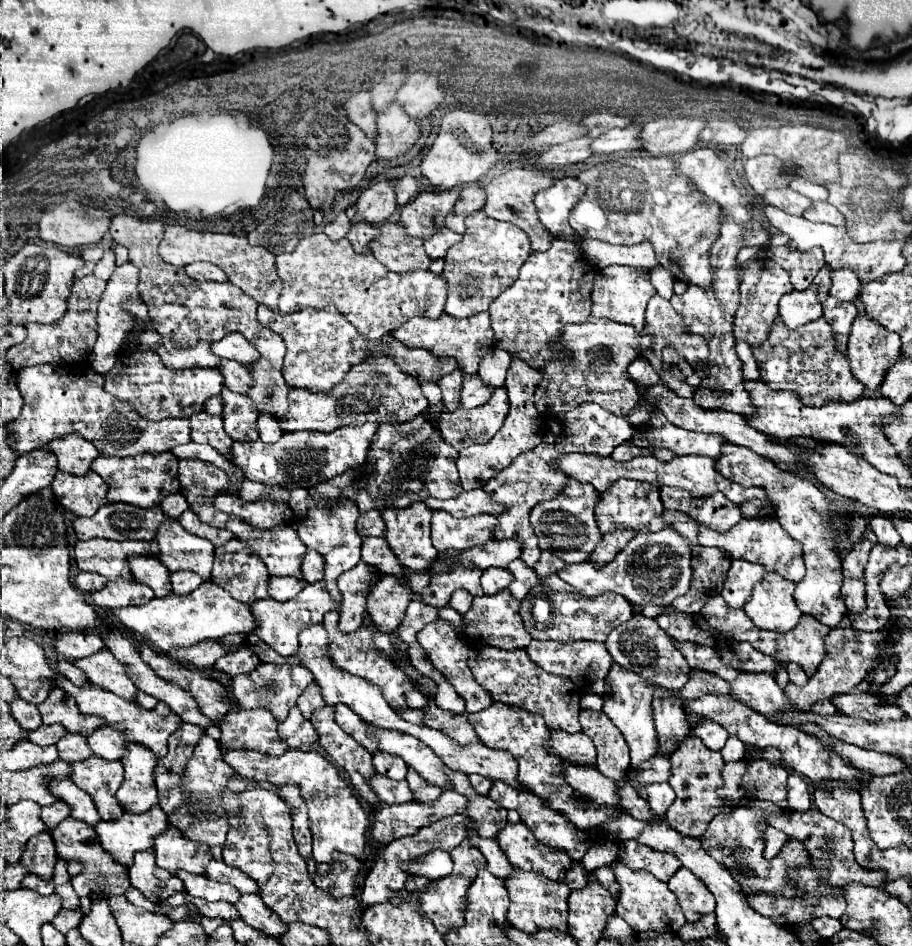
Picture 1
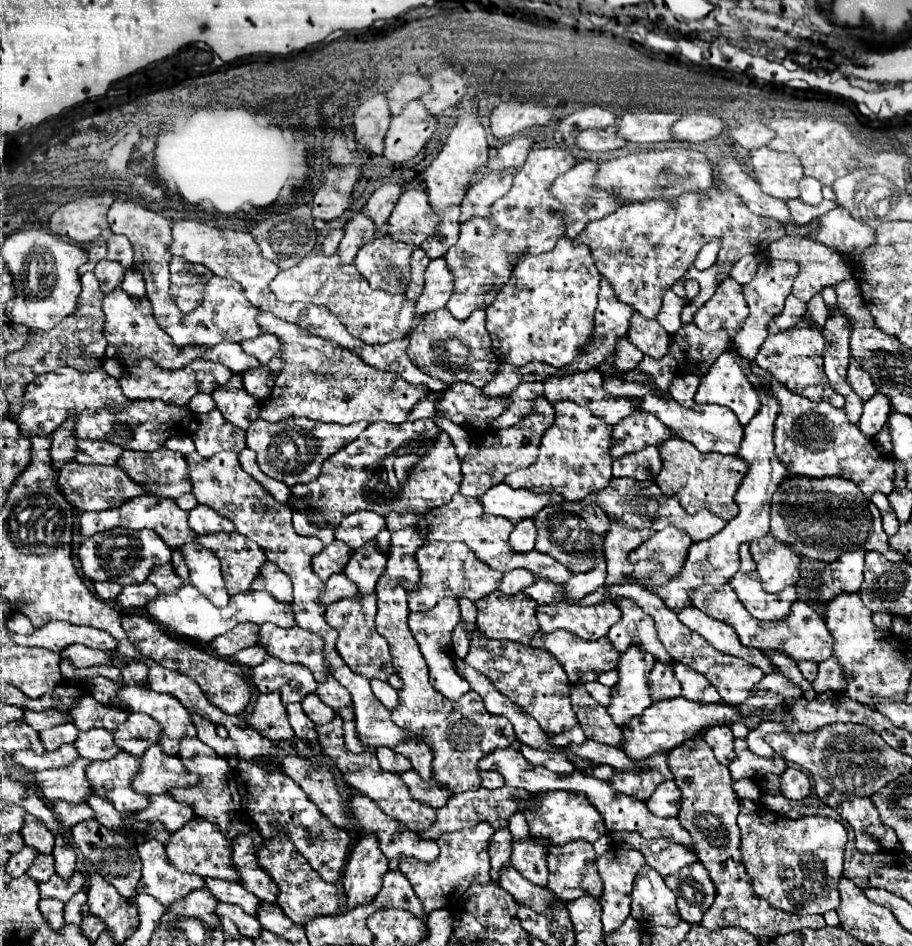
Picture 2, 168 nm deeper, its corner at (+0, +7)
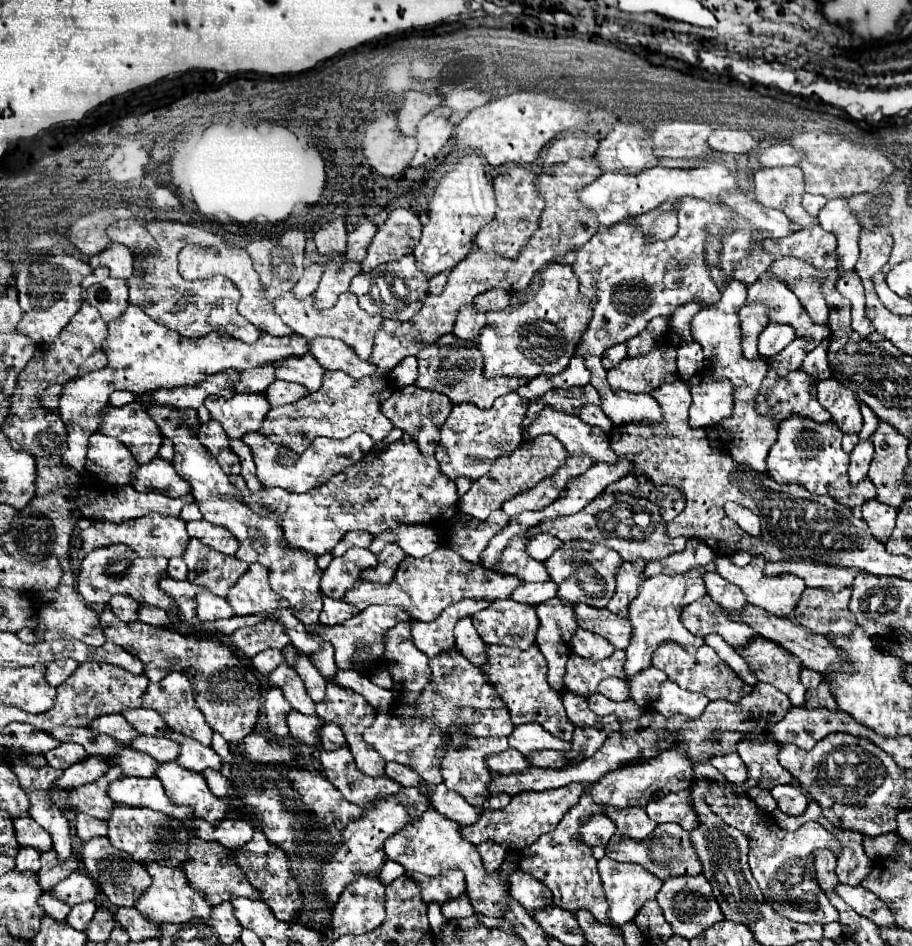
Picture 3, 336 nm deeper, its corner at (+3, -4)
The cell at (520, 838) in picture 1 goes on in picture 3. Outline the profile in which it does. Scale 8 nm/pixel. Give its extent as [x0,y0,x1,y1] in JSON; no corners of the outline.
[510,870,552,916]

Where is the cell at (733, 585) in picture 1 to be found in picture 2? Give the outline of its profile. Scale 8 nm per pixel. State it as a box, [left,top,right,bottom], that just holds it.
[739,543,757,575]

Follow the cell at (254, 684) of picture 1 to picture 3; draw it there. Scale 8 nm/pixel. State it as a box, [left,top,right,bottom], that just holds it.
[270,664,316,716]

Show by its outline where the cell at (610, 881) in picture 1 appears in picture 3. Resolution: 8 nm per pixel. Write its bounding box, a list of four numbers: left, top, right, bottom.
[598,856,664,926]

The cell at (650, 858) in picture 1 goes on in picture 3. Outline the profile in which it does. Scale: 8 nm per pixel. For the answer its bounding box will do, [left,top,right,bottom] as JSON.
[606,824,702,880]

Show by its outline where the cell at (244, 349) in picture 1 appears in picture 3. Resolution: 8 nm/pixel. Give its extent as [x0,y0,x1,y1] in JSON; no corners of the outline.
[276,354,326,392]

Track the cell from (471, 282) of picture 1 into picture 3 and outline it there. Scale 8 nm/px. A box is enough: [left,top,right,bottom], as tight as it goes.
[452,306,486,342]

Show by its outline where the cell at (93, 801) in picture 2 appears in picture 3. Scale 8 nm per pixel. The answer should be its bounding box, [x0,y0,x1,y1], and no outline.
[108,806,190,866]

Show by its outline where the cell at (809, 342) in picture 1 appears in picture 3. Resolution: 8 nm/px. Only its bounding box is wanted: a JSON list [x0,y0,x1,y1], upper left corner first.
[758,370,830,424]

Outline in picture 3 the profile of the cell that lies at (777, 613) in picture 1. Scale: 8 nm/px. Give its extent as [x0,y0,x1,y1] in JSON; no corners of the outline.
[704,572,746,610]

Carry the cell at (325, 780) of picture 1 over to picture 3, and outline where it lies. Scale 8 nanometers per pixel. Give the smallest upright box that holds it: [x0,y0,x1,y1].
[142,672,212,744]

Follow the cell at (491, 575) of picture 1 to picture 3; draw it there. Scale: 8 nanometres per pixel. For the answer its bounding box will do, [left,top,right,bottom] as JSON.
[512,580,558,606]

